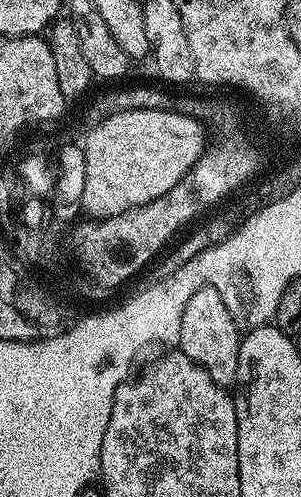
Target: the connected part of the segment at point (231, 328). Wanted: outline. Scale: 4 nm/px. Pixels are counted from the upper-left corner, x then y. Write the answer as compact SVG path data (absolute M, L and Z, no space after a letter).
M203 287L191 294L191 302L187 302L187 310L183 310L181 338L179 350L191 362L198 364L215 383L222 386L232 385L237 379L237 363L239 362L239 346L241 336L237 332L238 321L229 312L229 305L211 287Z

